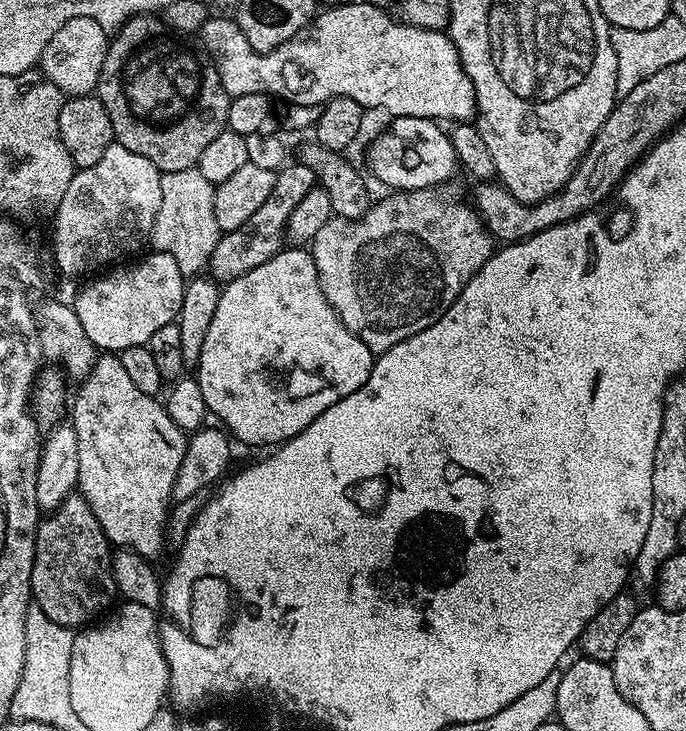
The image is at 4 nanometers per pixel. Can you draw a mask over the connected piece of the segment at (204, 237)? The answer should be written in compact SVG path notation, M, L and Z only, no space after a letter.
M199 167L165 172L160 181L162 202L154 218L151 247L170 254L170 258L178 262L178 270L182 270L185 278L199 276L207 269L208 259L214 254L214 246L218 246L222 235L218 218L214 218L214 184L203 177Z

